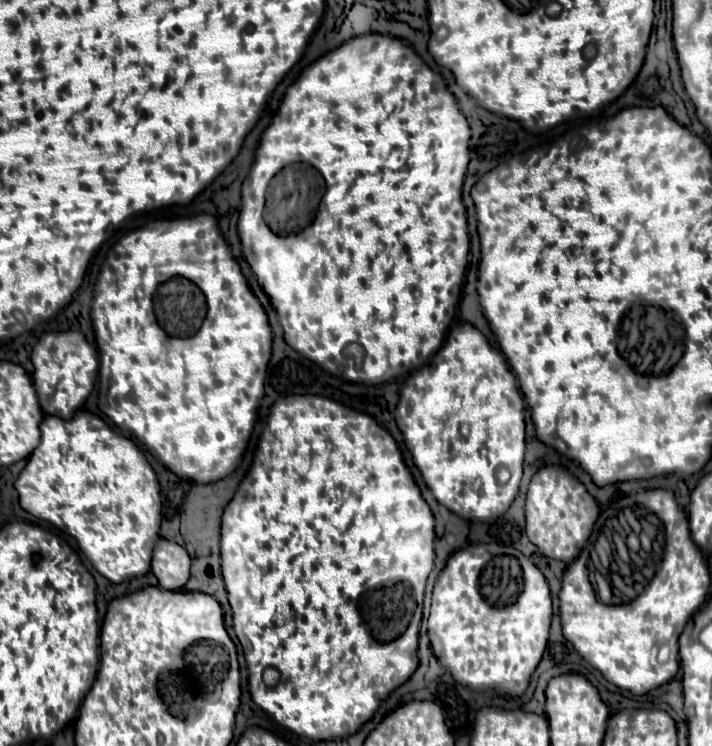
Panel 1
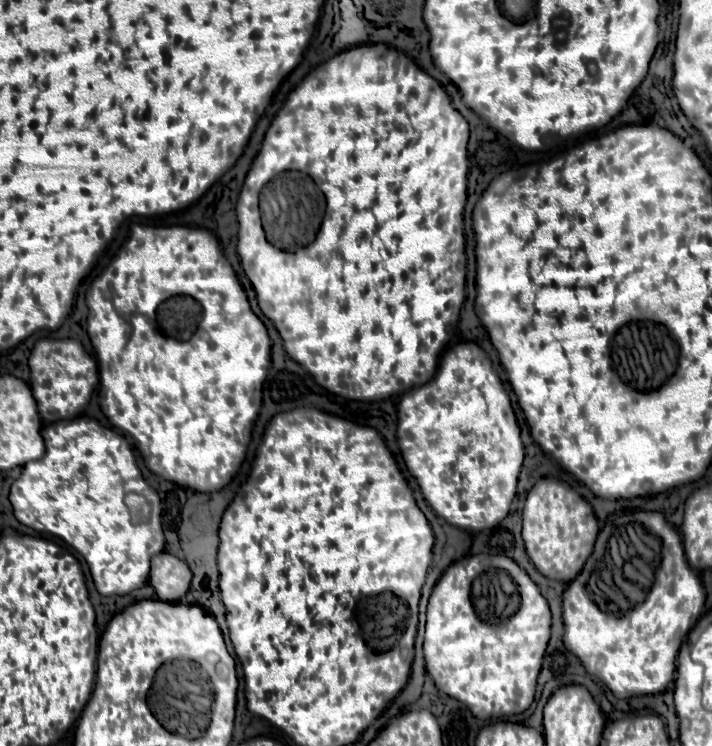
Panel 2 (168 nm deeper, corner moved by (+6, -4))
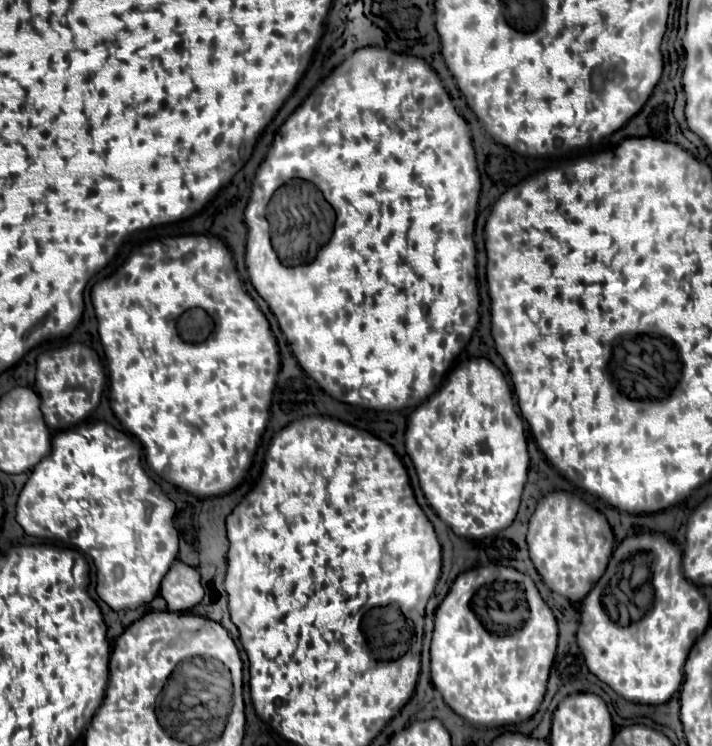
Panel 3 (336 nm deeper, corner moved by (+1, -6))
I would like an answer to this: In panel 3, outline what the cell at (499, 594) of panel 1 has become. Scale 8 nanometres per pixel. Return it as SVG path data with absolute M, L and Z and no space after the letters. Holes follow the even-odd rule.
M499 564L477 566L477 568L471 568L471 570L465 570L463 574L459 574L455 578L451 590L447 592L445 600L439 604L439 608L435 612L435 628L433 628L433 638L431 638L431 678L433 678L433 686L441 692L447 706L453 708L461 718L465 718L473 726L517 724L517 722L529 720L539 710L539 704L541 704L545 690L547 690L547 678L549 678L549 670L551 670L551 664L553 664L553 658L555 658L555 648L557 648L557 622L555 622L551 608L539 596L535 582L527 574L521 574L519 570L509 568L509 566L499 566Z

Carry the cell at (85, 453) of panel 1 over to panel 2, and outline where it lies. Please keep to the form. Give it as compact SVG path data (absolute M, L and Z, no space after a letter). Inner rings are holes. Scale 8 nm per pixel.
M90 418L48 424L42 428L42 438L46 454L40 460L28 462L10 488L10 502L18 522L36 532L58 536L76 548L88 562L96 590L102 596L126 596L142 588L148 582L152 556L164 550L166 540L161 523L164 505L158 492L144 482L128 440Z

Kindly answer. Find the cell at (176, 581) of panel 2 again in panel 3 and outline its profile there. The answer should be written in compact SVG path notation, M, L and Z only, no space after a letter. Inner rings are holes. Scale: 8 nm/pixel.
M179 560L173 562L161 582L161 596L169 604L171 612L187 612L203 598L203 586L199 582L197 568L191 568Z

